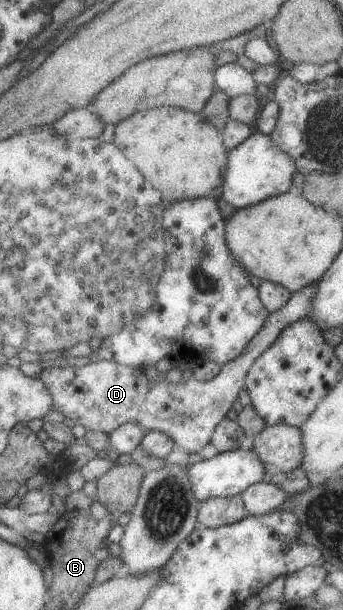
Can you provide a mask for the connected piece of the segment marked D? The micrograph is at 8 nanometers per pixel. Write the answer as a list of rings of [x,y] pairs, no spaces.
[[[319,279],[313,282],[311,286],[305,286],[303,290],[297,290],[295,294],[290,294],[289,300],[279,310],[269,313],[264,327],[249,340],[248,346],[236,359],[222,366],[221,373],[214,380],[206,382],[196,379],[181,380],[181,382],[171,384],[167,378],[164,378],[165,380],[161,382],[159,378],[163,378],[164,375],[159,375],[158,378],[151,380],[149,383],[145,370],[141,370],[137,366],[128,366],[109,360],[90,361],[89,364],[80,368],[64,366],[62,362],[47,364],[40,378],[51,392],[53,400],[55,400],[54,410],[58,410],[65,417],[70,418],[75,425],[79,424],[87,430],[100,431],[109,435],[123,424],[137,422],[147,432],[163,432],[165,436],[171,436],[179,450],[197,456],[205,445],[211,443],[217,426],[226,418],[233,400],[239,394],[239,390],[243,390],[243,378],[249,372],[249,368],[252,368],[253,360],[257,360],[275,342],[285,326],[309,316],[309,312],[313,308],[313,296],[315,296],[315,290],[317,290],[317,282],[319,282]]]

